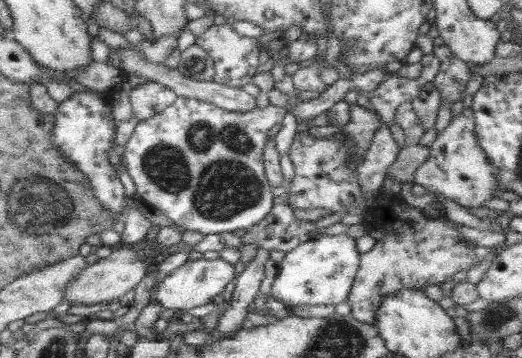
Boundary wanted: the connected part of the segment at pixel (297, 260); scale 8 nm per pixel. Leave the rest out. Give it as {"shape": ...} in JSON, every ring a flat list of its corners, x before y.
{"shape":[[346,233,321,235,285,254,272,284,272,296,292,307,300,304,342,304,349,300,361,270,361,259,362,252,357,247,356,238]]}

